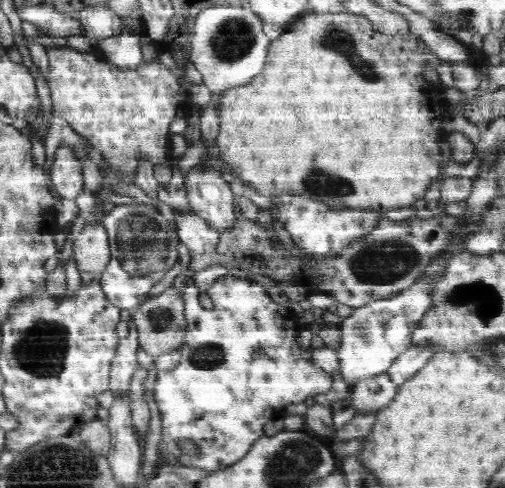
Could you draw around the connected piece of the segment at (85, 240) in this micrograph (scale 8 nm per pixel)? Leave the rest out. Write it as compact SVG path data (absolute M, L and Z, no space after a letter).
M102 221L88 224L73 239L77 268L86 272L102 272L111 258L109 233Z

